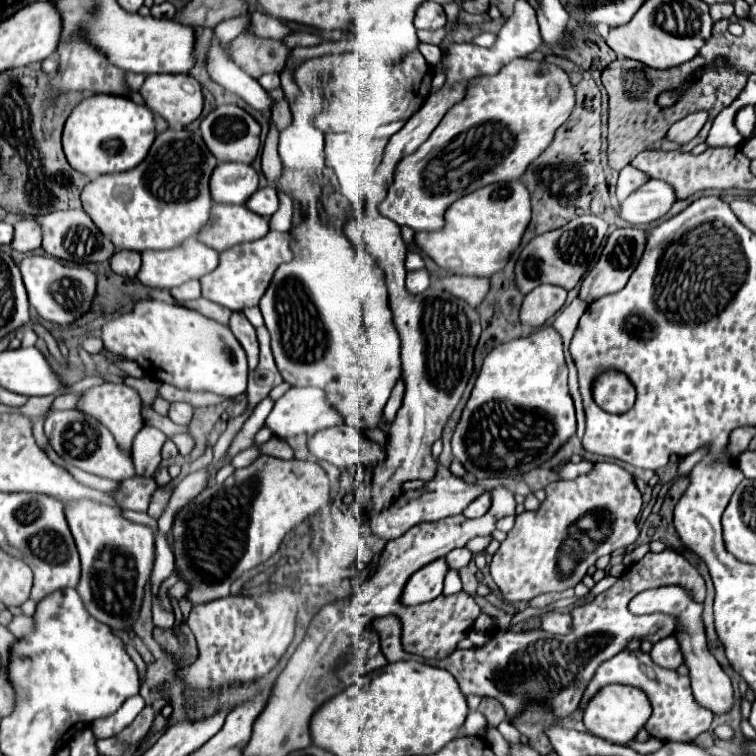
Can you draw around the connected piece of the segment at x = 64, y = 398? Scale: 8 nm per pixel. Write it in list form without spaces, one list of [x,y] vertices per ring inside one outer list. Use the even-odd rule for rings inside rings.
[[[74,392],[74,394],[60,394],[54,398],[54,402],[50,404],[50,410],[68,410],[68,408],[74,408],[78,398],[80,398],[82,392]]]

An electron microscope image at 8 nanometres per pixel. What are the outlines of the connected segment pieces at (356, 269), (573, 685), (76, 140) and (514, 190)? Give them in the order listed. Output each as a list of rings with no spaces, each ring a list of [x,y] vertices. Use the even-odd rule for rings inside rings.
[[[306,220],[304,224],[300,224],[294,232],[294,240],[292,240],[292,250],[294,250],[294,260],[288,264],[282,264],[276,274],[274,280],[270,284],[270,288],[266,290],[266,294],[260,300],[260,310],[266,322],[266,328],[272,336],[272,352],[274,352],[274,362],[284,378],[284,382],[288,382],[290,386],[316,386],[322,388],[328,404],[334,406],[334,410],[340,412],[340,416],[344,418],[346,424],[364,430],[364,428],[378,428],[382,424],[382,410],[392,394],[392,386],[396,386],[398,378],[400,378],[400,338],[392,326],[392,314],[388,310],[388,296],[386,296],[386,286],[384,286],[384,274],[380,272],[380,268],[376,266],[376,262],[356,250],[352,246],[352,242],[348,240],[348,236],[344,232],[338,232],[334,228],[328,228],[324,224],[320,224],[318,220]],[[270,292],[284,292],[284,300],[270,300]]]
[[[666,548],[666,550],[658,552],[658,554],[656,552],[648,552],[642,560],[638,560],[638,564],[632,564],[632,566],[628,566],[624,570],[624,574],[618,578],[618,582],[610,590],[602,592],[592,602],[572,610],[574,628],[572,628],[572,634],[568,634],[568,636],[550,636],[544,630],[494,632],[496,638],[492,642],[488,642],[486,646],[480,646],[476,650],[456,650],[454,654],[450,654],[444,660],[434,660],[434,662],[432,660],[422,660],[422,662],[448,670],[456,678],[462,694],[492,696],[492,698],[500,700],[504,704],[508,716],[516,716],[524,708],[524,704],[528,700],[536,700],[536,698],[548,702],[554,708],[556,716],[568,716],[580,704],[582,694],[584,694],[590,678],[594,676],[596,668],[602,662],[606,662],[608,658],[616,656],[620,650],[624,650],[626,644],[632,638],[650,638],[652,642],[658,642],[660,638],[668,638],[668,636],[676,634],[676,618],[672,618],[670,614],[634,616],[634,614],[628,612],[628,602],[632,600],[634,594],[638,594],[642,590],[648,590],[648,588],[660,588],[660,586],[680,586],[680,588],[686,588],[688,594],[696,602],[704,602],[704,596],[706,596],[704,578],[698,574],[698,570],[680,552],[676,552],[672,548]]]
[[[94,94],[84,98],[68,116],[62,146],[66,160],[74,170],[86,174],[88,178],[96,178],[138,166],[146,158],[154,138],[154,116],[146,106],[134,104],[126,96]]]
[[[508,180],[488,184],[458,198],[448,206],[444,226],[436,232],[416,232],[414,244],[450,274],[488,278],[506,266],[508,256],[518,248],[528,222],[530,194],[520,180]]]

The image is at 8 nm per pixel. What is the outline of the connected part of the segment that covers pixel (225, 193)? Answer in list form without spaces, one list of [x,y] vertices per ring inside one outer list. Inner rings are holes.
[[[220,162],[210,178],[214,202],[244,204],[258,190],[258,174],[250,164]]]

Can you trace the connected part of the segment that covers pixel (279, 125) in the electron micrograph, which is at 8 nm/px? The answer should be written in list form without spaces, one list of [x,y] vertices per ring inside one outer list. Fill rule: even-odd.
[[[272,90],[270,96],[274,98],[274,108],[272,108],[272,124],[276,126],[276,130],[282,130],[284,126],[288,126],[290,122],[290,106],[284,100],[284,92],[282,90]]]

